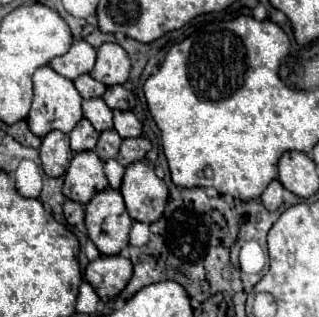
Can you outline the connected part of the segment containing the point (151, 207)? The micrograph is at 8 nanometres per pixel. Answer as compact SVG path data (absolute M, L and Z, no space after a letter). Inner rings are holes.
M134 162L126 168L120 188L128 214L136 222L156 222L166 206L168 186L144 162Z

